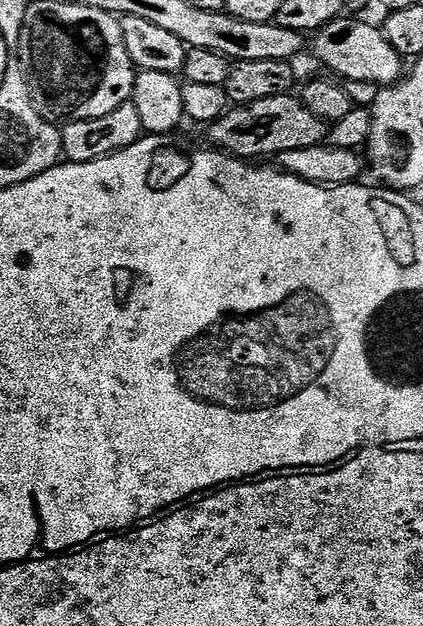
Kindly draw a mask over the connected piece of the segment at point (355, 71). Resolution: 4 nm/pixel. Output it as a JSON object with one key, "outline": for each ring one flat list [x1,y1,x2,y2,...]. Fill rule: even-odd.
{"outline":[[342,16,329,22,312,35,311,50,312,46,314,56,330,70,330,75,338,79,373,82,380,88,392,86,403,77,401,55,395,52,395,48,391,48,380,29,361,23,357,16]]}

